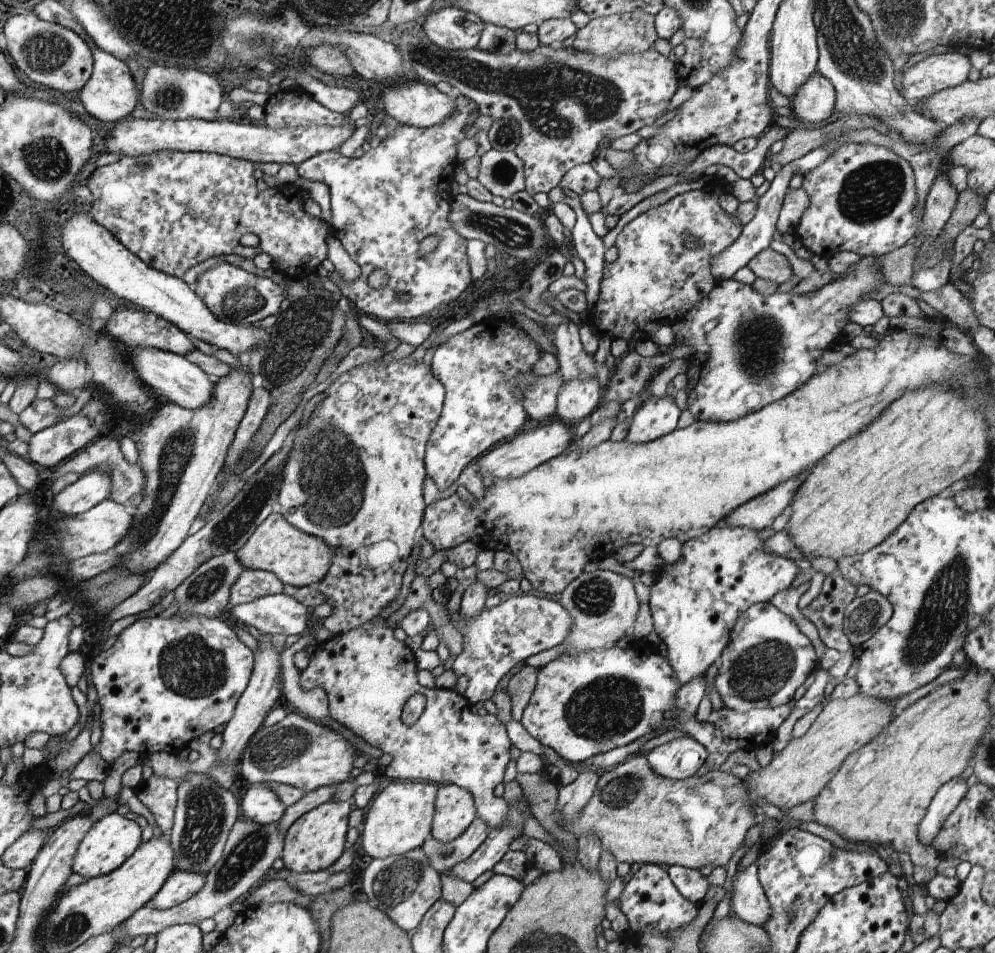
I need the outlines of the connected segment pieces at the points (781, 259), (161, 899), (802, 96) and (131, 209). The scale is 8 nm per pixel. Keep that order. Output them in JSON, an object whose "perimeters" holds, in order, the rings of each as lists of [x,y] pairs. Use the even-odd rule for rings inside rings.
{"perimeters":[[[[770,247],[760,250],[750,262],[748,268],[756,274],[758,278],[773,280],[776,284],[786,282],[792,276],[792,266],[786,256],[772,250]]],[[[175,870],[166,882],[166,886],[159,891],[149,905],[158,910],[170,909],[196,896],[202,886],[206,884],[206,875],[190,870]]],[[[818,70],[798,88],[792,101],[794,117],[802,124],[816,126],[834,112],[835,90],[832,82]]],[[[164,150],[137,157],[123,157],[116,163],[97,167],[94,170],[94,174],[92,173],[92,176],[87,180],[87,186],[90,192],[92,192],[92,196],[94,196],[94,202],[89,212],[98,224],[104,225],[104,228],[107,228],[108,232],[113,233],[126,248],[129,248],[136,256],[139,256],[140,260],[144,261],[144,264],[151,265],[152,268],[159,269],[160,272],[168,273],[175,277],[182,278],[192,266],[204,262],[210,256],[217,257],[222,256],[222,254],[224,256],[226,254],[238,254],[246,259],[253,260],[255,256],[264,252],[264,254],[268,254],[272,258],[276,270],[280,271],[288,280],[305,280],[310,275],[316,274],[318,266],[327,258],[327,242],[330,240],[331,235],[333,235],[333,230],[320,217],[313,217],[306,213],[300,193],[287,196],[282,191],[282,186],[258,190],[256,188],[256,178],[254,178],[255,168],[256,166],[252,161],[200,151],[180,152],[176,150]],[[248,232],[258,236],[259,244],[256,248],[243,246],[240,243],[240,238]]]]}

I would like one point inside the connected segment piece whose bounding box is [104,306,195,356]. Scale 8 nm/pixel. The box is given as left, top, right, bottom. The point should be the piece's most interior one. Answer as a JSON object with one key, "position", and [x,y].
{"position":[134,328]}

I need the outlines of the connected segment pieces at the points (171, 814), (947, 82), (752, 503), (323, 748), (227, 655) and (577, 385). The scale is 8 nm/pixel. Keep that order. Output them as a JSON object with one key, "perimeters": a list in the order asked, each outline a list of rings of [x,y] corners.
{"perimeters":[[[[153,774],[147,782],[140,783],[140,786],[134,789],[138,800],[150,810],[158,828],[166,836],[172,832],[174,826],[178,786],[188,778],[190,776],[186,775],[178,782],[172,778],[160,778]]],[[[943,53],[930,55],[912,65],[898,78],[898,90],[907,102],[917,102],[936,92],[962,84],[970,74],[972,64],[967,55]]],[[[800,474],[792,480],[778,484],[773,490],[764,492],[760,496],[740,505],[735,511],[726,517],[726,526],[742,526],[750,530],[764,530],[772,523],[788,506],[798,488],[802,486],[806,475]]],[[[291,713],[278,724],[271,727],[263,725],[255,732],[246,750],[243,751],[238,773],[250,783],[269,783],[270,781],[291,783],[306,792],[312,792],[317,788],[334,787],[349,780],[348,776],[354,768],[354,760],[359,754],[362,754],[360,750],[338,731],[321,722],[318,724],[313,719],[310,720],[305,714]]],[[[178,614],[168,618],[162,618],[158,615],[154,617],[144,617],[137,619],[133,624],[126,627],[120,634],[114,645],[108,650],[104,650],[97,656],[91,658],[88,667],[92,674],[92,682],[98,696],[98,705],[100,706],[98,718],[102,722],[102,737],[99,744],[94,748],[94,752],[106,762],[112,764],[114,761],[124,754],[124,752],[132,750],[138,752],[141,761],[156,754],[156,752],[168,752],[168,754],[178,755],[184,747],[198,738],[204,732],[216,731],[225,726],[225,724],[232,720],[235,715],[235,708],[238,706],[239,699],[242,698],[243,692],[246,690],[247,685],[250,683],[252,675],[252,668],[255,668],[254,654],[252,650],[234,634],[234,630],[224,622],[224,617],[210,618],[202,616],[202,614],[190,614],[186,618],[180,618]]],[[[598,378],[568,380],[557,394],[557,418],[575,427],[599,408],[602,392]]]]}

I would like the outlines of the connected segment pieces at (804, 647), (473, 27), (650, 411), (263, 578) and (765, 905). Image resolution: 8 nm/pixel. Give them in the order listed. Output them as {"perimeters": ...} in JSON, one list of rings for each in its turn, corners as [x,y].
{"perimeters":[[[[754,604],[739,615],[735,629],[731,644],[720,658],[722,664],[715,679],[716,690],[726,708],[748,712],[788,704],[794,692],[819,668],[810,639],[800,631],[794,618],[780,612],[774,604]]],[[[446,6],[426,16],[426,36],[444,50],[468,50],[478,46],[484,22],[474,13],[456,6]]],[[[672,390],[663,398],[652,396],[636,410],[625,439],[630,444],[659,439],[676,429],[680,413]]],[[[244,569],[230,588],[230,604],[238,606],[263,596],[282,594],[284,584],[270,571]]],[[[756,863],[736,874],[732,888],[734,914],[748,924],[766,926],[770,920],[770,902],[760,884]]]]}

